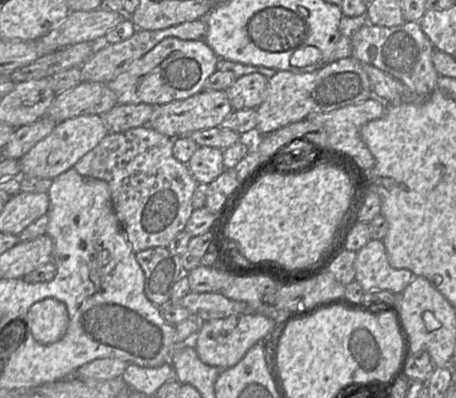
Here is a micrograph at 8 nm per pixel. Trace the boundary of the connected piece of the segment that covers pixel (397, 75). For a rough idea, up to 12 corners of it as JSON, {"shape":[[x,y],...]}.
{"shape":[[419,22],[366,24],[352,56],[389,105],[423,103],[439,74]]}

